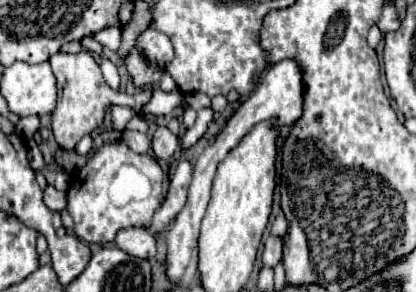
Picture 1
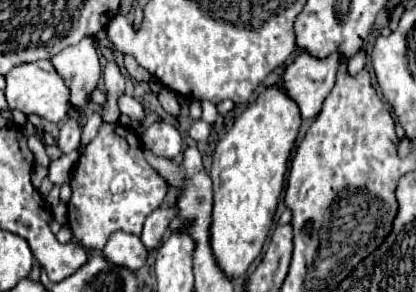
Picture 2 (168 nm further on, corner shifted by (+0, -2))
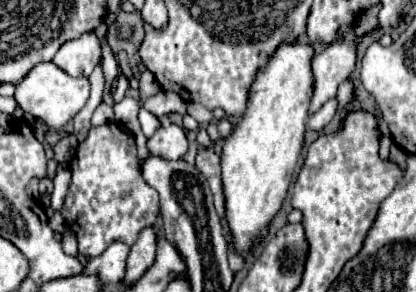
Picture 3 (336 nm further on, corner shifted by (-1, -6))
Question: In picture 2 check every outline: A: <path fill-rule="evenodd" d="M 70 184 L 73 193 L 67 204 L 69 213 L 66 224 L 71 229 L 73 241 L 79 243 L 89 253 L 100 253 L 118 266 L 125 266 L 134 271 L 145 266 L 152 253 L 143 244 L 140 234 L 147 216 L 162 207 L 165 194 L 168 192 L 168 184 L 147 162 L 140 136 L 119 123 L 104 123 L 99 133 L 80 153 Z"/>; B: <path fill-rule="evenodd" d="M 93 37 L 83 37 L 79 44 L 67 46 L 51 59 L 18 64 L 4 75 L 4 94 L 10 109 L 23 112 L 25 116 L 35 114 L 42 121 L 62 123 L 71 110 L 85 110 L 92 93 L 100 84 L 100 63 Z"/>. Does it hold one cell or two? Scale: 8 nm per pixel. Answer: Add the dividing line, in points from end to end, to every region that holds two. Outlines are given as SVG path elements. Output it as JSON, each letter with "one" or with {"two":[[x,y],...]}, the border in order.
{"A":{"two":[[139,235],[118,229],[108,238],[100,252]]},"B":{"two":[[50,59],[50,63],[67,88],[68,106],[71,109]]}}

